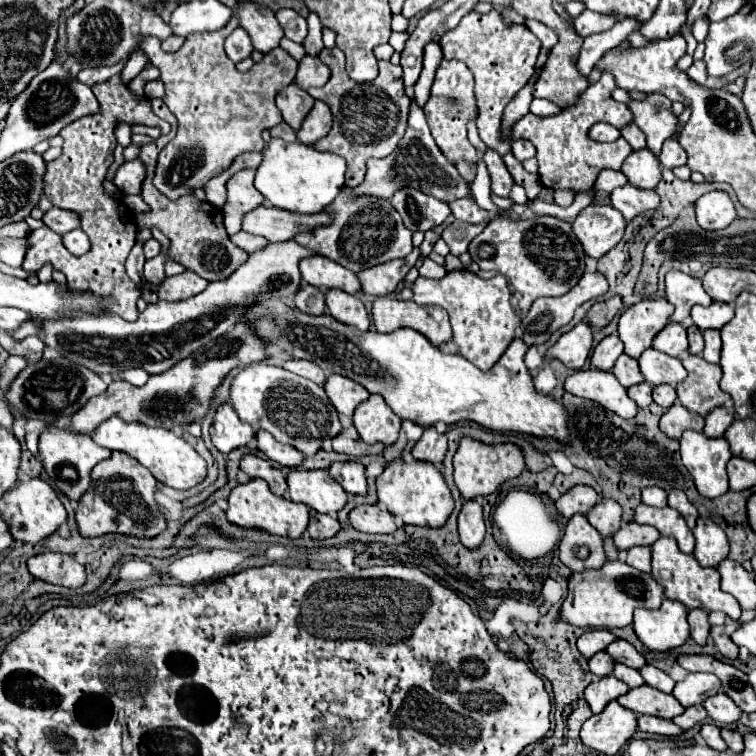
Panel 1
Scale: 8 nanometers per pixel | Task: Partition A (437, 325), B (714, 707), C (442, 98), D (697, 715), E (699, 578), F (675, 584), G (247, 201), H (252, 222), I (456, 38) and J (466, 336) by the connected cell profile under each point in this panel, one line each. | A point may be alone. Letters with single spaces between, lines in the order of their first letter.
A
B
C
D
E F
G
H
I
J

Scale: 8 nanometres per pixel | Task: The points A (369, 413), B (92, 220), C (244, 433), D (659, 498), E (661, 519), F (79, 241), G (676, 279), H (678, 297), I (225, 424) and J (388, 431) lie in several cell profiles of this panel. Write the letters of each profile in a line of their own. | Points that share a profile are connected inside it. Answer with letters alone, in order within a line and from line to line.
A J
B
C I
D
E
F
G H

